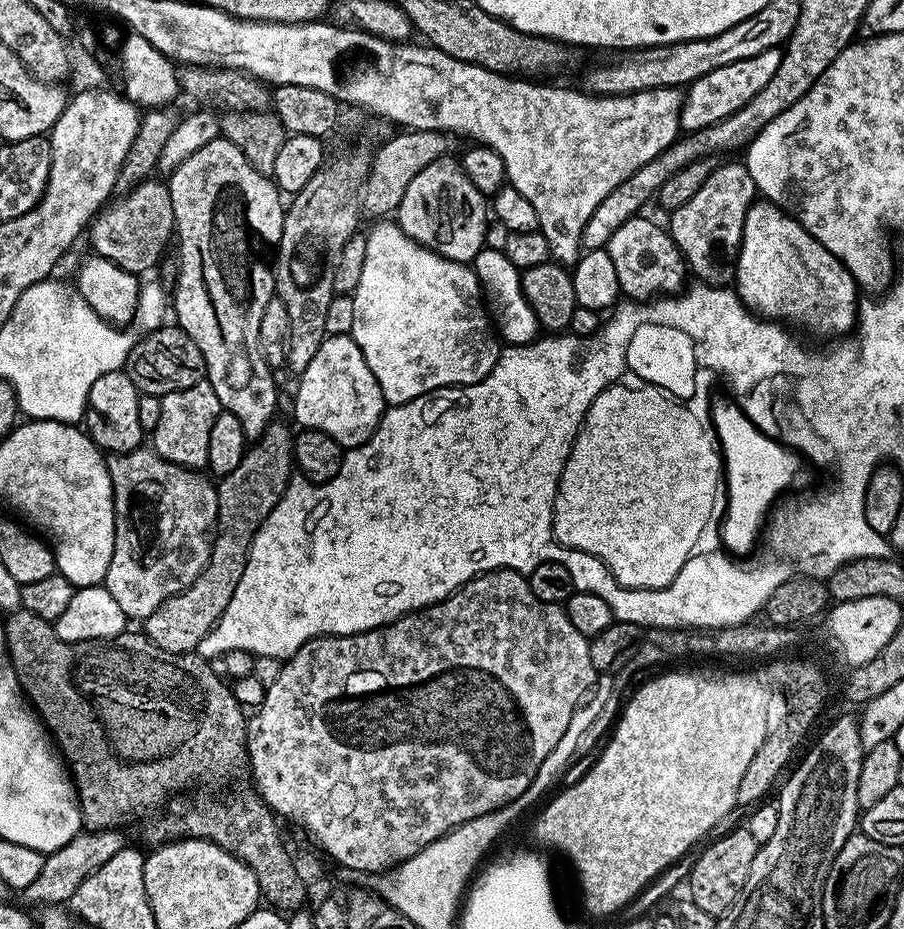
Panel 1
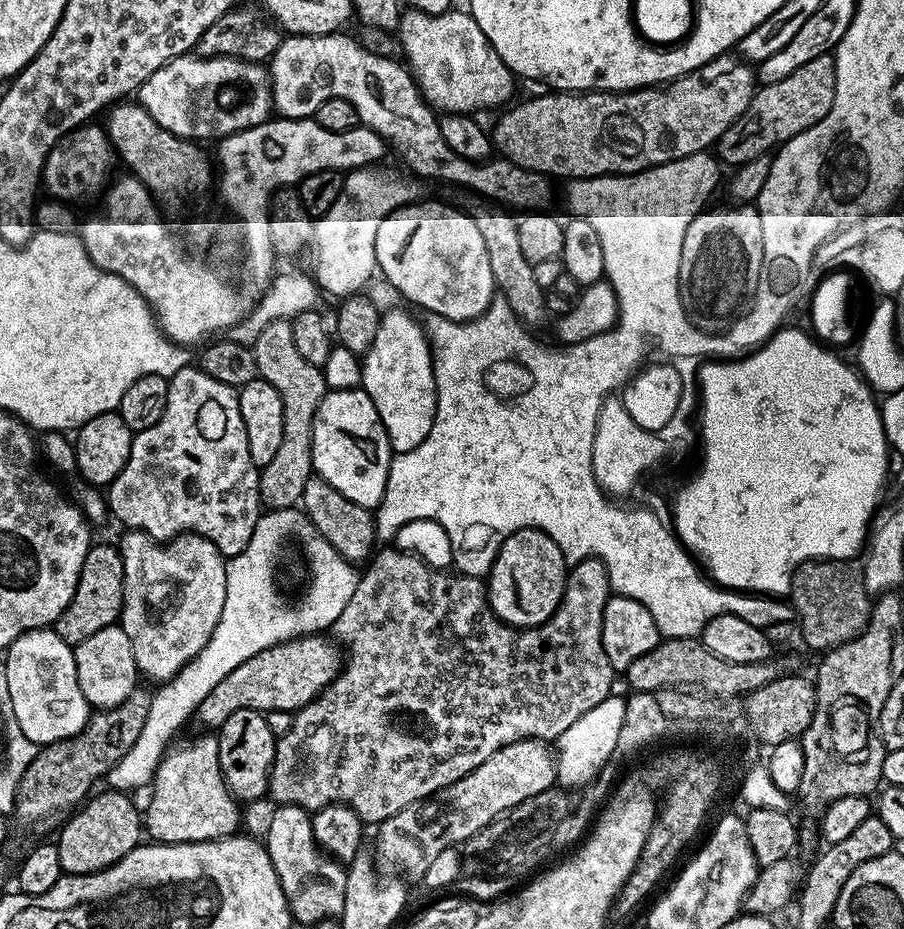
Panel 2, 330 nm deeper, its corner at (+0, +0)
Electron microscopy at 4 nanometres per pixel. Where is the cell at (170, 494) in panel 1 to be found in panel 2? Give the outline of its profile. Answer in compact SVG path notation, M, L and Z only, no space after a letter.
M128 530L123 533L125 536L118 540L120 557L122 558L122 570L124 571L124 605L120 611L118 627L124 631L126 638L130 638L130 646L134 650L134 662L141 673L144 672L155 682L167 682L175 678L180 671L193 660L210 642L210 634L214 634L214 626L218 626L218 618L222 618L222 606L226 606L226 570L228 569L225 556L205 536L197 532L185 532L182 536L175 536L174 539L161 542L150 538L145 532Z

